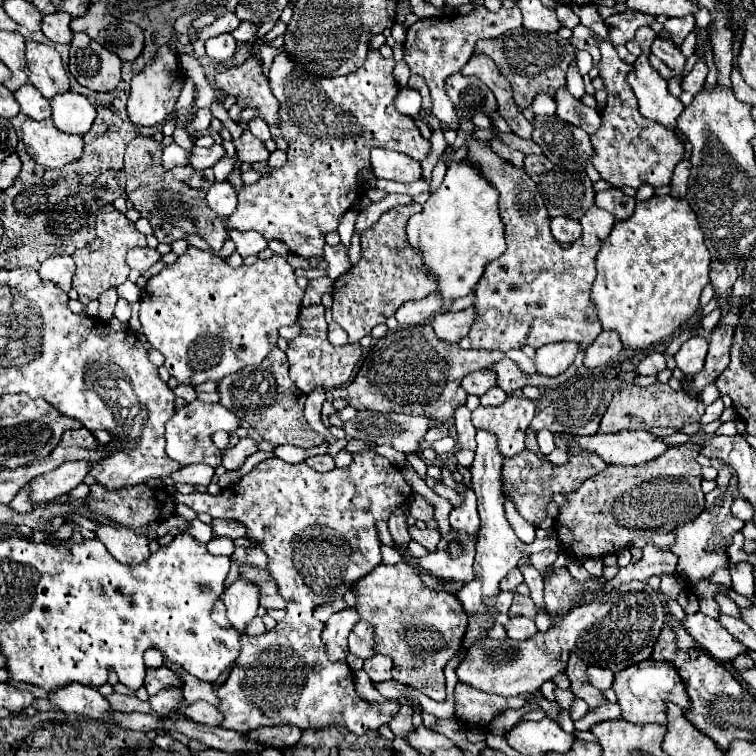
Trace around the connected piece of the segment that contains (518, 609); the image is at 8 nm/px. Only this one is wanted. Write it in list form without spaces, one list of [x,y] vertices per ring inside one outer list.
[[[514,594],[514,602],[508,611],[510,618],[516,616],[526,616],[526,618],[534,618],[538,614],[538,608],[532,604],[532,600],[528,596],[520,596]]]

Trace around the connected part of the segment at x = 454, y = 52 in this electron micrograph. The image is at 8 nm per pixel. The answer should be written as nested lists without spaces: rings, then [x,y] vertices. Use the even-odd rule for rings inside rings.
[[[476,6],[470,14],[466,16],[440,16],[440,18],[426,18],[414,22],[408,32],[406,32],[406,42],[404,42],[404,60],[408,62],[412,74],[420,74],[428,88],[430,88],[430,98],[432,98],[432,112],[442,124],[460,124],[458,110],[454,108],[452,100],[444,92],[444,80],[452,72],[464,68],[464,64],[470,60],[474,46],[482,38],[498,38],[506,30],[520,28],[522,26],[522,14],[520,8],[514,6],[510,10],[500,8],[498,12],[488,12],[484,6]]]

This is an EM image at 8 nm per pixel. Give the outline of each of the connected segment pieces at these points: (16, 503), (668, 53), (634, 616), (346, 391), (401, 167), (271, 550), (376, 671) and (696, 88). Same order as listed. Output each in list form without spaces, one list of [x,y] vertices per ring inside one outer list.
[[[18,492],[16,498],[8,504],[8,508],[12,508],[14,512],[20,512],[20,514],[26,514],[26,512],[30,512],[34,506],[28,502],[28,492]]]
[[[654,38],[652,42],[652,54],[658,56],[666,66],[670,66],[676,74],[682,74],[684,70],[684,64],[686,64],[686,58],[682,56],[682,52],[672,44],[668,42],[666,38]]]
[[[632,580],[592,604],[572,608],[568,616],[546,634],[538,632],[524,642],[510,638],[480,640],[480,644],[468,648],[466,658],[456,668],[456,676],[462,684],[470,684],[488,694],[520,696],[524,692],[536,692],[546,680],[554,678],[566,666],[570,652],[576,652],[588,664],[608,668],[616,674],[626,666],[650,658],[654,642],[664,628],[664,618],[660,596],[644,582]]]
[[[430,324],[398,328],[376,340],[352,384],[334,388],[332,394],[334,398],[346,398],[356,410],[376,410],[384,414],[404,412],[446,424],[454,416],[454,410],[466,402],[466,392],[460,388],[462,378],[474,370],[490,368],[502,358],[502,352],[462,350],[458,344],[438,340]]]
[[[382,148],[372,150],[370,168],[376,178],[386,178],[394,182],[414,182],[422,176],[420,162],[402,152],[390,152]]]
[[[366,450],[366,452],[358,452],[354,454],[354,460],[350,466],[346,468],[334,468],[332,472],[326,472],[326,474],[320,474],[320,472],[314,472],[310,466],[306,464],[286,464],[284,460],[280,458],[268,458],[264,462],[260,462],[252,472],[248,472],[246,476],[240,478],[240,482],[232,484],[230,488],[222,490],[220,494],[208,494],[208,492],[192,492],[192,494],[174,494],[176,502],[178,504],[186,504],[190,506],[194,512],[208,512],[212,518],[226,518],[226,520],[236,520],[236,522],[242,522],[246,526],[246,540],[258,544],[262,548],[262,552],[268,556],[268,572],[270,576],[274,578],[276,586],[278,586],[278,592],[280,596],[286,600],[286,616],[284,620],[280,620],[270,632],[264,632],[260,636],[240,636],[240,644],[242,644],[242,650],[240,650],[240,656],[236,658],[236,664],[234,668],[230,670],[230,676],[228,680],[216,690],[216,696],[220,698],[220,704],[216,706],[224,720],[220,724],[220,728],[226,728],[226,730],[236,730],[240,734],[244,732],[250,732],[254,728],[260,728],[260,726],[280,726],[280,724],[290,724],[290,726],[298,726],[302,730],[308,730],[308,728],[326,728],[330,724],[340,724],[340,726],[346,726],[350,732],[354,734],[364,734],[366,730],[378,730],[382,724],[388,724],[392,720],[392,716],[398,712],[398,702],[382,702],[382,704],[370,704],[362,698],[358,698],[356,690],[354,690],[354,684],[352,684],[352,670],[344,664],[344,662],[330,662],[328,660],[328,654],[326,654],[326,648],[324,648],[324,642],[322,642],[322,622],[318,622],[316,618],[312,618],[312,610],[318,606],[318,604],[324,604],[324,602],[334,602],[338,598],[342,598],[350,586],[360,580],[362,576],[366,576],[368,572],[372,572],[378,564],[382,564],[382,556],[380,556],[380,540],[378,540],[378,534],[376,534],[376,526],[374,522],[376,520],[388,520],[388,516],[402,504],[408,504],[410,500],[410,494],[412,494],[412,488],[408,486],[408,482],[404,480],[400,468],[396,468],[394,464],[390,464],[386,458],[378,456],[376,452],[372,450]]]
[[[376,654],[374,658],[370,660],[364,660],[364,666],[362,670],[370,676],[372,682],[384,682],[384,680],[392,680],[392,660],[388,656],[380,656]]]
[[[700,58],[694,68],[682,76],[682,90],[690,92],[690,94],[696,94],[704,88],[704,80],[706,80],[706,74],[708,74],[708,68],[706,68],[706,62]]]

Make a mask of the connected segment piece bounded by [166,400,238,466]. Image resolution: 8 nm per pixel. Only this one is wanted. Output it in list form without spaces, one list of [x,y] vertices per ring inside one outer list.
[[[194,400],[190,404],[184,404],[182,408],[172,414],[172,418],[166,422],[166,454],[176,460],[178,464],[194,464],[196,462],[196,442],[200,444],[212,444],[212,434],[218,430],[234,432],[238,428],[238,418],[226,410],[222,404],[208,404]]]

